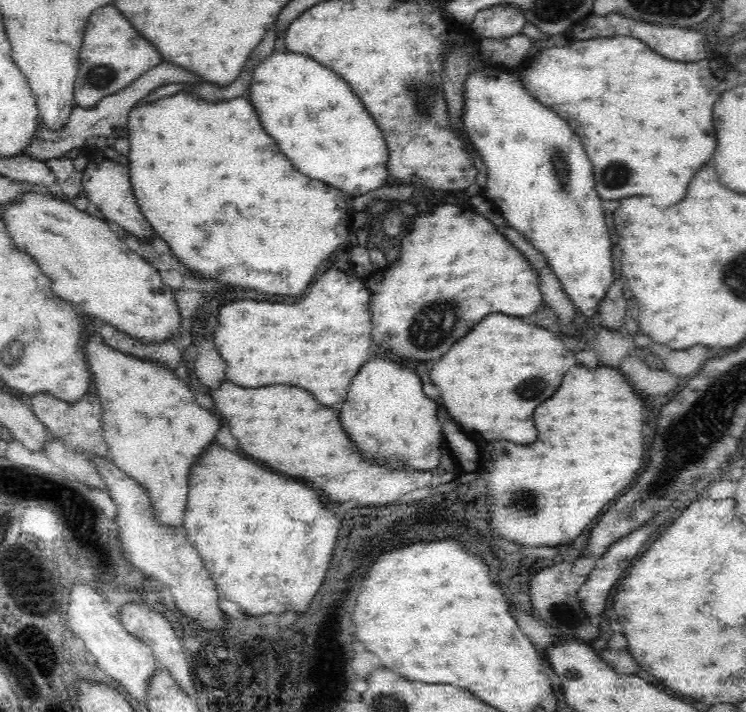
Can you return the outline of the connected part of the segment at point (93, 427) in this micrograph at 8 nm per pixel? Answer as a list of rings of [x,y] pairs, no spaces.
[[[94,389],[85,392],[85,395],[77,402],[67,403],[62,399],[54,398],[54,395],[47,392],[34,394],[32,398],[27,399],[34,414],[47,428],[54,432],[56,439],[64,442],[70,450],[86,454],[91,453],[99,458],[106,458],[107,442],[103,437],[103,426],[101,421],[102,403],[96,395]]]

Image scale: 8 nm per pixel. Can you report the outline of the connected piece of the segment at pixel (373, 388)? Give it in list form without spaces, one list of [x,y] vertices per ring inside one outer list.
[[[376,356],[362,364],[362,372],[350,384],[350,400],[342,408],[344,426],[362,442],[366,456],[388,462],[393,470],[433,470],[440,455],[447,452],[442,424],[436,418],[438,404],[422,391],[422,380],[410,366],[390,357]]]

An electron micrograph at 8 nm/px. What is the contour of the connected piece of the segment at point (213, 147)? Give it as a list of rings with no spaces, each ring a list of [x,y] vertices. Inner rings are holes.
[[[178,92],[152,104],[138,104],[130,112],[127,126],[132,142],[129,179],[142,215],[194,275],[268,294],[298,296],[314,280],[322,260],[347,242],[352,222],[348,196],[296,172],[278,144],[262,132],[249,98],[208,102]],[[226,200],[236,202],[238,208],[222,208]]]

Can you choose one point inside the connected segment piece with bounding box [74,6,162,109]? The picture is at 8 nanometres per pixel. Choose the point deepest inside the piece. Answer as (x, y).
(113, 55)

